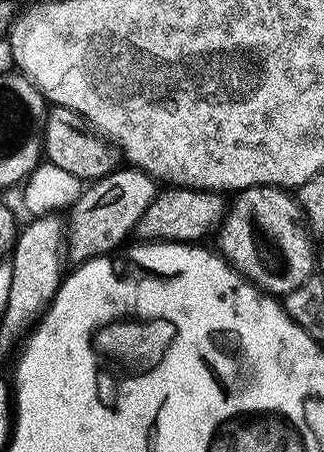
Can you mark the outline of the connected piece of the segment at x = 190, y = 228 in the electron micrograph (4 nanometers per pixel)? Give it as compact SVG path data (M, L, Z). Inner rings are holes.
M165 186L157 190L154 201L146 205L146 213L136 225L135 238L149 243L194 243L215 236L220 229L229 200L218 191L203 191L193 187Z

